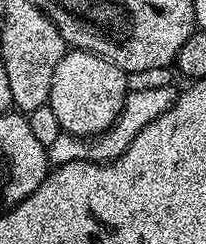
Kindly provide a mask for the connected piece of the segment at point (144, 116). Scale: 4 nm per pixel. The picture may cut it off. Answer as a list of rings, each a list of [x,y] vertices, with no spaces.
[[[174,86],[130,90],[124,100],[124,108],[120,112],[120,116],[104,133],[94,135],[87,142],[77,138],[74,134],[65,132],[56,136],[56,141],[48,148],[49,161],[54,166],[63,166],[69,162],[79,160],[89,159],[92,162],[110,162],[114,158],[118,158],[128,148],[128,144],[132,144],[132,140],[136,140],[136,136],[144,128],[148,128],[148,124],[152,124],[152,120],[156,120],[164,112],[170,110],[170,105],[174,103],[175,97],[176,90]]]

